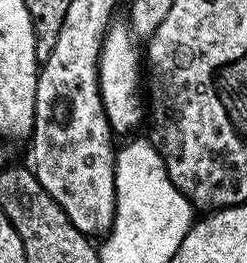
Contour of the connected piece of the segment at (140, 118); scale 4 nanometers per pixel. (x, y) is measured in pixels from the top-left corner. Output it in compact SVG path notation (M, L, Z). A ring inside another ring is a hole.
M115 20L112 21L111 24L107 27L107 35L103 37L103 47L101 48L101 52L99 53L99 95L101 96L101 104L103 105L103 111L105 112L105 116L107 117L107 122L111 125L112 131L116 135L119 134L127 134L130 135L132 132L130 130L135 130L138 128L139 125L144 125L145 122L145 94L139 91L139 82L141 86L141 46L140 43L137 41L134 34L131 32L130 26L127 25L126 21L123 20Z

